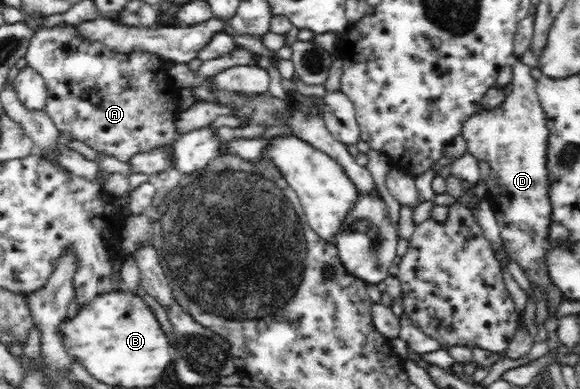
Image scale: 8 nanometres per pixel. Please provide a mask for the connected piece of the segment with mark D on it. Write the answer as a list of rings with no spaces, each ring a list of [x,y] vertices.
[[[514,56],[510,60],[512,79],[508,84],[508,96],[497,107],[483,107],[481,111],[470,115],[464,121],[461,131],[488,131],[488,133],[460,133],[466,142],[467,150],[478,160],[482,168],[482,179],[487,184],[486,199],[493,208],[494,215],[500,228],[500,238],[504,241],[504,249],[521,266],[531,282],[539,283],[546,290],[549,303],[549,317],[562,299],[560,290],[552,286],[552,282],[544,275],[541,256],[545,247],[545,232],[548,219],[548,194],[544,189],[546,168],[546,144],[548,144],[549,130],[545,114],[541,109],[536,93],[535,79],[530,75],[531,68],[522,62],[521,56]]]

